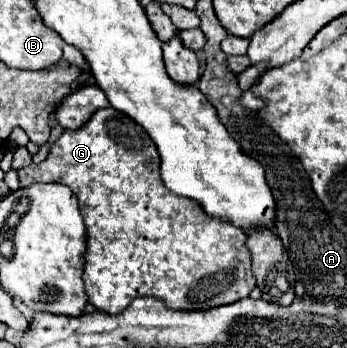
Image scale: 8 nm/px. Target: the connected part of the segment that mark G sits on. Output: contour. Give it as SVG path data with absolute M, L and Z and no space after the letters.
M114 108L98 110L76 130L64 130L52 144L48 158L40 164L20 168L18 178L22 186L60 182L76 194L88 232L84 266L86 294L88 302L106 314L126 310L138 296L154 296L176 310L210 310L246 298L256 286L250 270L246 232L210 218L194 200L170 194L160 180L160 158L152 138L132 118Z

